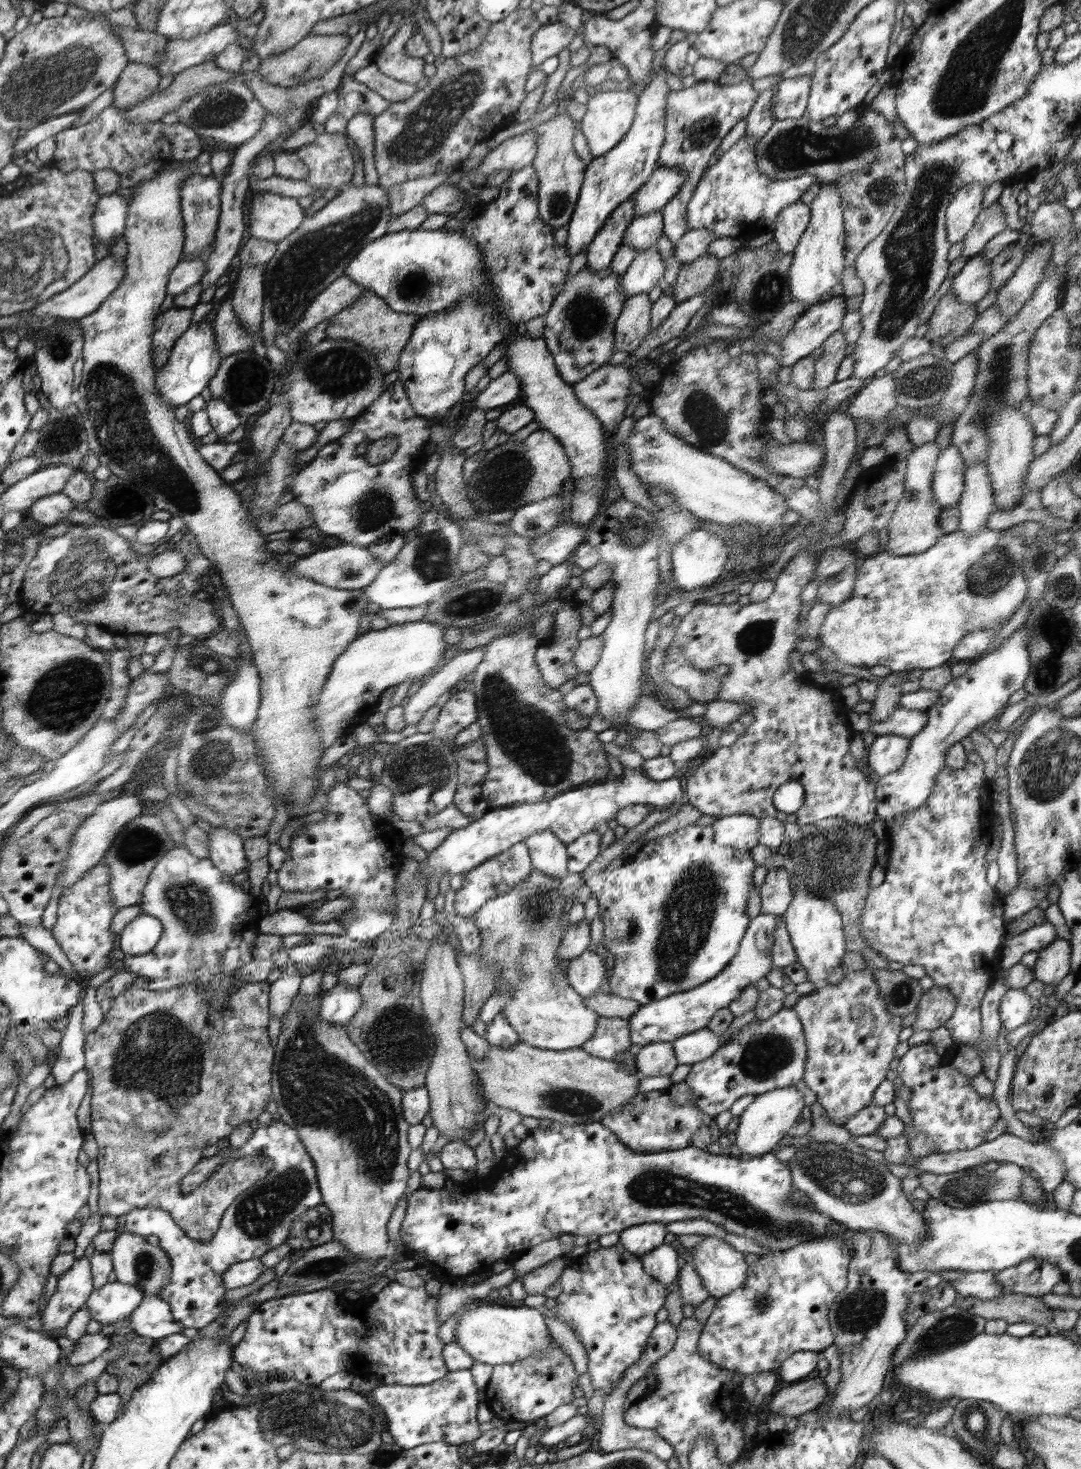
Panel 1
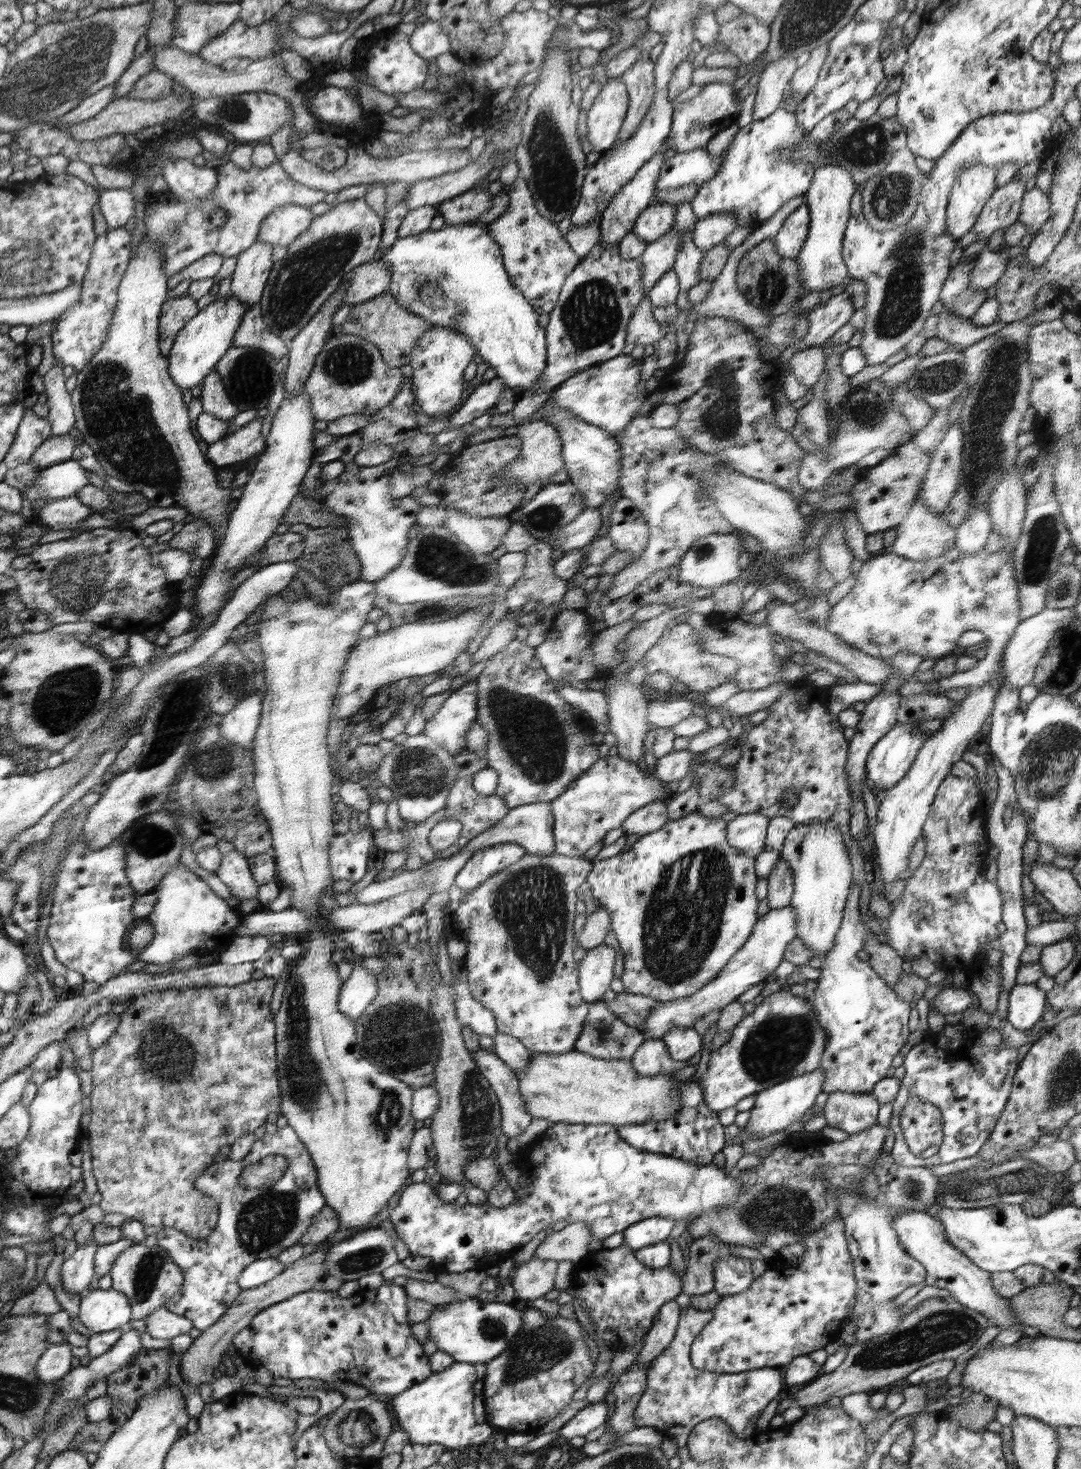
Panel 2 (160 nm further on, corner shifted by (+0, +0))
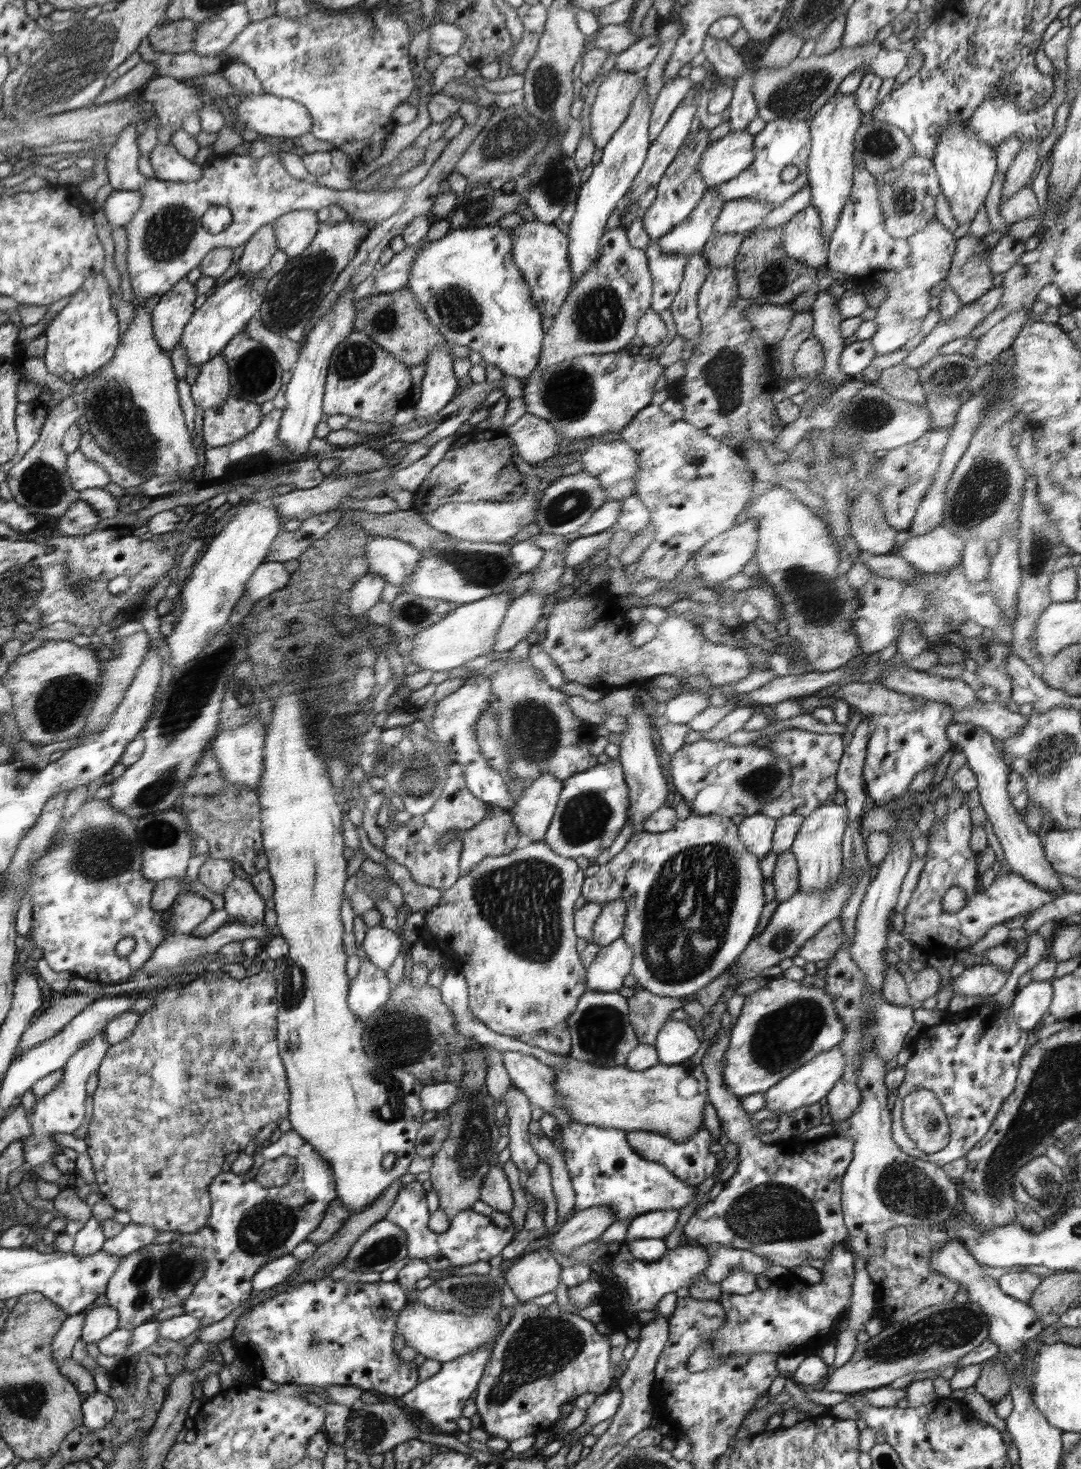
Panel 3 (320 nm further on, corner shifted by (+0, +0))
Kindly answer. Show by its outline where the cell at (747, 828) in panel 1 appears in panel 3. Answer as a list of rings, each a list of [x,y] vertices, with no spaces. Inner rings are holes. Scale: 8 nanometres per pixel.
[[[762,813],[744,817],[738,825],[738,834],[745,847],[754,855],[763,857],[771,851],[776,819]]]

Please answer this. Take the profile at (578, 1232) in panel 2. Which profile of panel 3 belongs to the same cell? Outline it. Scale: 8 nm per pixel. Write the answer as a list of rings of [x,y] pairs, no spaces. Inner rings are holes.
[[[595,1206],[572,1212],[553,1234],[550,1250],[570,1254],[577,1246],[598,1240],[617,1220],[609,1206]]]

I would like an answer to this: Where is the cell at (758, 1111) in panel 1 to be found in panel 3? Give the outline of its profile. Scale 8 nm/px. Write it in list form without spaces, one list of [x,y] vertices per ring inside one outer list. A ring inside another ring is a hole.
[[[840,1045],[819,1052],[814,1058],[805,1062],[800,1068],[793,1070],[786,1078],[764,1092],[765,1108],[782,1114],[796,1110],[801,1106],[810,1106],[820,1102],[833,1089],[836,1082],[844,1078],[845,1068],[847,1068],[847,1058]]]

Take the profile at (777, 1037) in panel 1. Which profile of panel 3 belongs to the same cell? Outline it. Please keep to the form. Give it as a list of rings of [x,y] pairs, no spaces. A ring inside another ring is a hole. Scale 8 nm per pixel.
[[[784,976],[769,977],[767,984],[752,994],[746,994],[742,1014],[729,1034],[729,1047],[725,1054],[722,1076],[727,1090],[740,1099],[764,1093],[772,1085],[786,1078],[793,1070],[800,1068],[805,1062],[814,1058],[819,1052],[831,1049],[846,1036],[847,1026],[838,1016],[832,998],[823,988],[805,985]]]

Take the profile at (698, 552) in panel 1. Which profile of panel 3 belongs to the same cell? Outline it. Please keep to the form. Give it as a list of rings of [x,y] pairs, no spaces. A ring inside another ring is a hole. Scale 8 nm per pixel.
[[[747,519],[746,522],[735,525],[731,530],[712,538],[694,556],[696,558],[696,569],[706,580],[704,584],[712,586],[716,582],[716,585],[720,585],[731,576],[742,573],[746,563],[759,553],[757,546],[756,520]]]

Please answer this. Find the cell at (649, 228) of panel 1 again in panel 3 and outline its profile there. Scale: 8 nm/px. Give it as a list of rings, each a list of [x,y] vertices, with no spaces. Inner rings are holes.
[[[700,127],[698,132],[693,134],[692,141],[688,145],[682,145],[679,153],[664,171],[657,186],[657,196],[655,201],[648,207],[640,217],[644,228],[647,230],[652,241],[657,241],[668,234],[677,224],[680,224],[705,196],[708,190],[701,173],[695,168],[701,162],[704,151],[711,145],[708,129]]]

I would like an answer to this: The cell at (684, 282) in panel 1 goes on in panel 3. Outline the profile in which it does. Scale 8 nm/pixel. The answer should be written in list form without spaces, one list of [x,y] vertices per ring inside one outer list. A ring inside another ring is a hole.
[[[712,233],[703,246],[710,266],[718,268],[734,266],[744,237],[744,233]]]

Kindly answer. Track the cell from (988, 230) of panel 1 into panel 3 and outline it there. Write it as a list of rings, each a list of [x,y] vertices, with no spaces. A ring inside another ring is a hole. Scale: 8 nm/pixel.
[[[1034,139],[1026,143],[1016,158],[1012,161],[1011,167],[1005,172],[1005,181],[1002,185],[1002,201],[1010,198],[1022,188],[1029,187],[1032,182],[1032,172],[1038,166],[1040,156],[1040,145],[1043,139]]]

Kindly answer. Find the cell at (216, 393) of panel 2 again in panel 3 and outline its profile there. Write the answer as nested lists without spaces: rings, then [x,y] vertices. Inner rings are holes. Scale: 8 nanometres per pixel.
[[[222,353],[200,367],[199,375],[191,389],[194,405],[200,406],[204,411],[218,408],[226,402],[231,393],[231,385],[229,366]]]

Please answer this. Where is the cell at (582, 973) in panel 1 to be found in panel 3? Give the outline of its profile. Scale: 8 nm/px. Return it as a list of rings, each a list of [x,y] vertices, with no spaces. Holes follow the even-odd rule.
[[[624,938],[614,940],[612,944],[600,947],[587,973],[587,989],[602,992],[620,990],[624,978],[631,973],[634,952],[624,942]]]

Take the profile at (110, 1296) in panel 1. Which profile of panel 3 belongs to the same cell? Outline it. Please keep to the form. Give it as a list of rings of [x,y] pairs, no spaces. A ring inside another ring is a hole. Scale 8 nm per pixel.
[[[98,1305],[87,1309],[81,1339],[84,1343],[96,1343],[119,1329],[119,1314],[111,1306]]]

